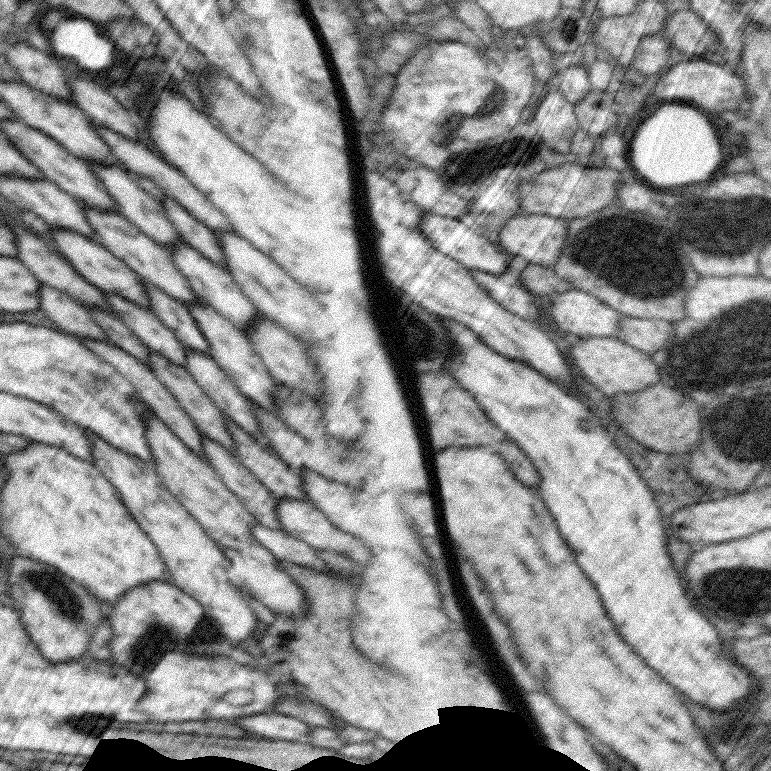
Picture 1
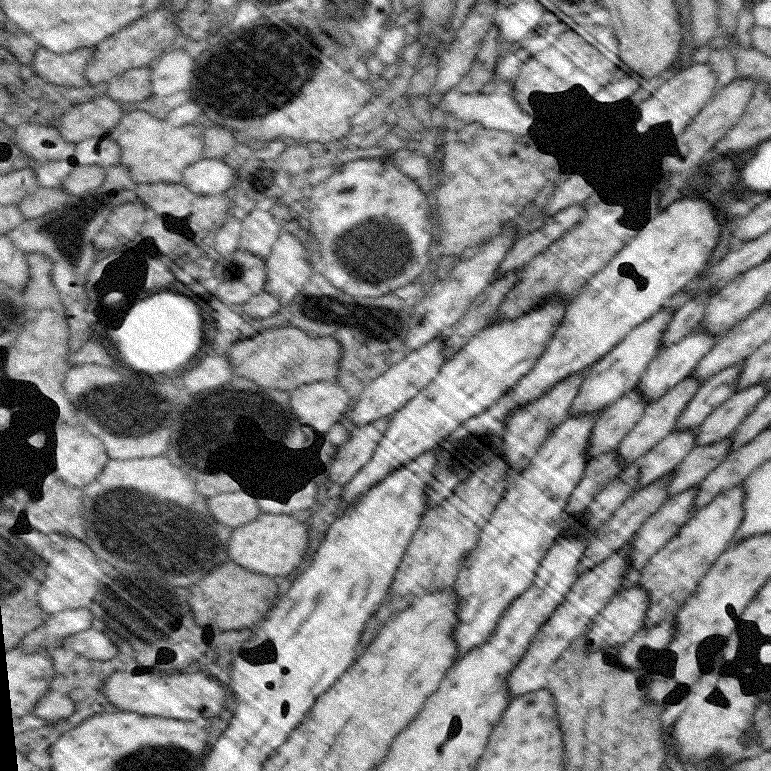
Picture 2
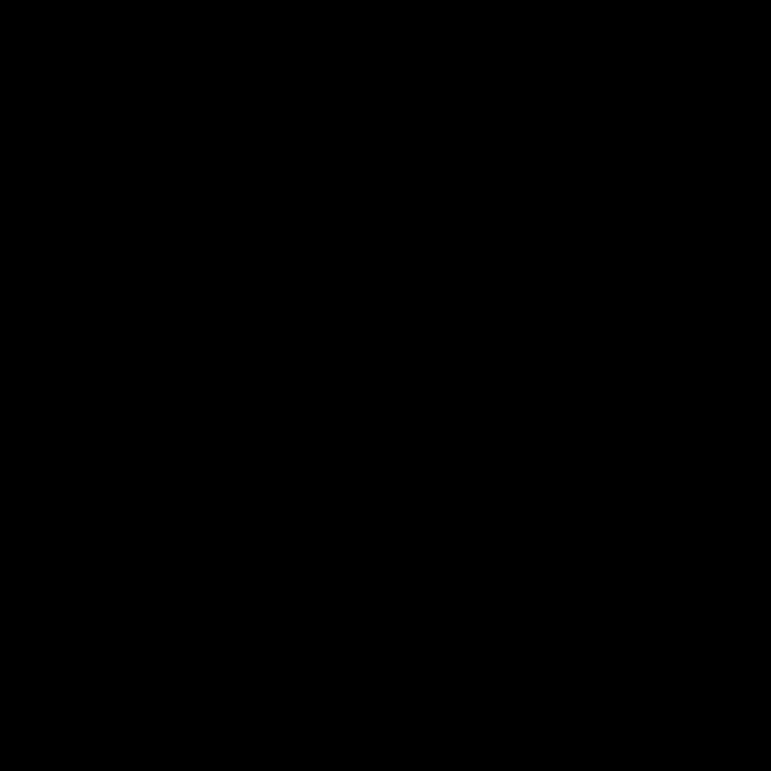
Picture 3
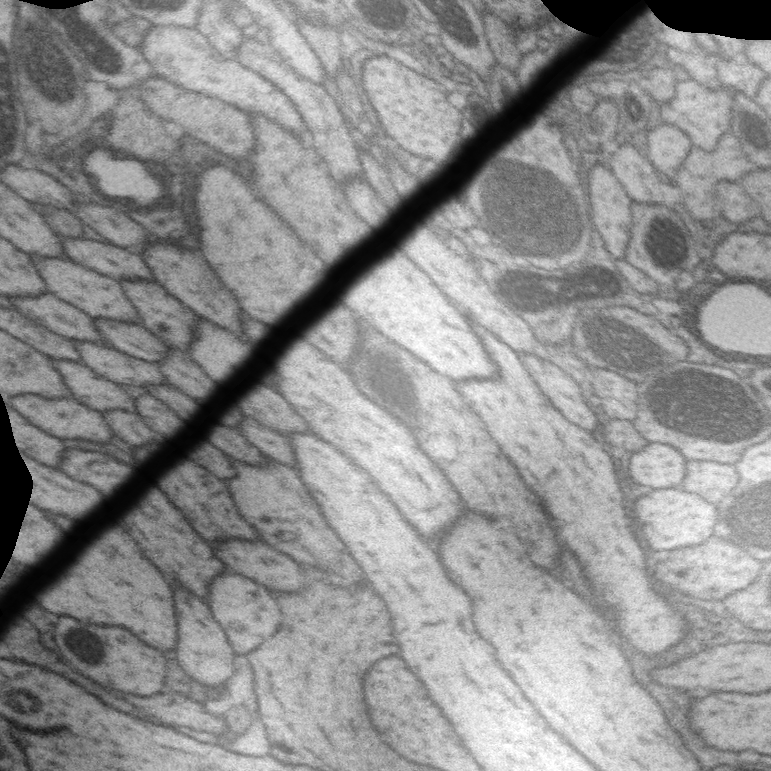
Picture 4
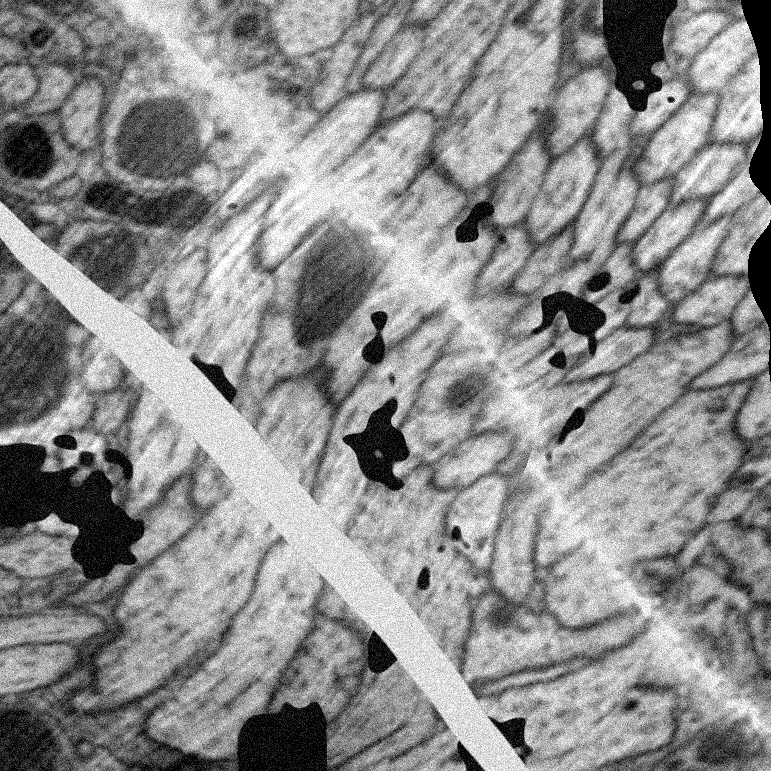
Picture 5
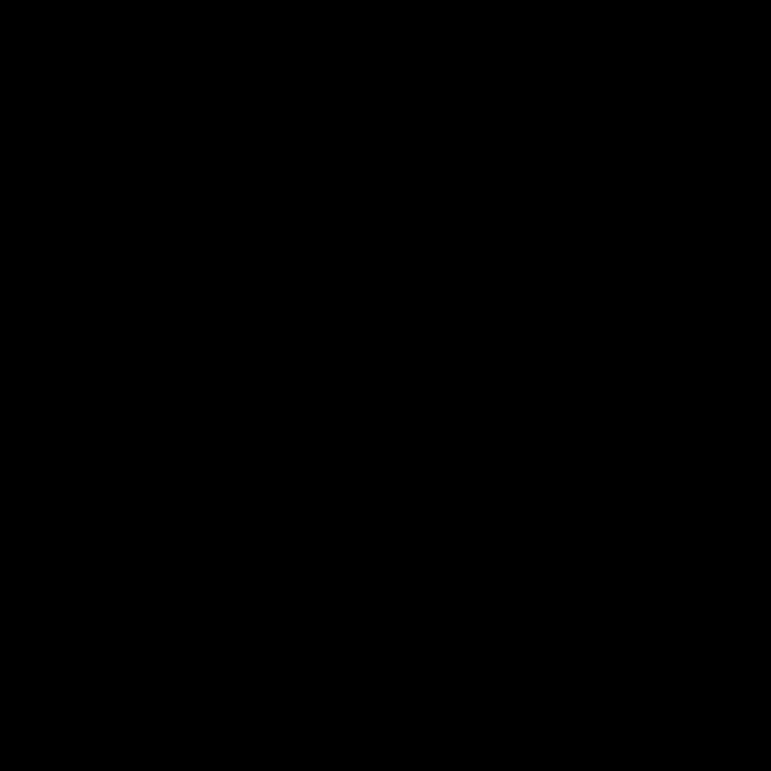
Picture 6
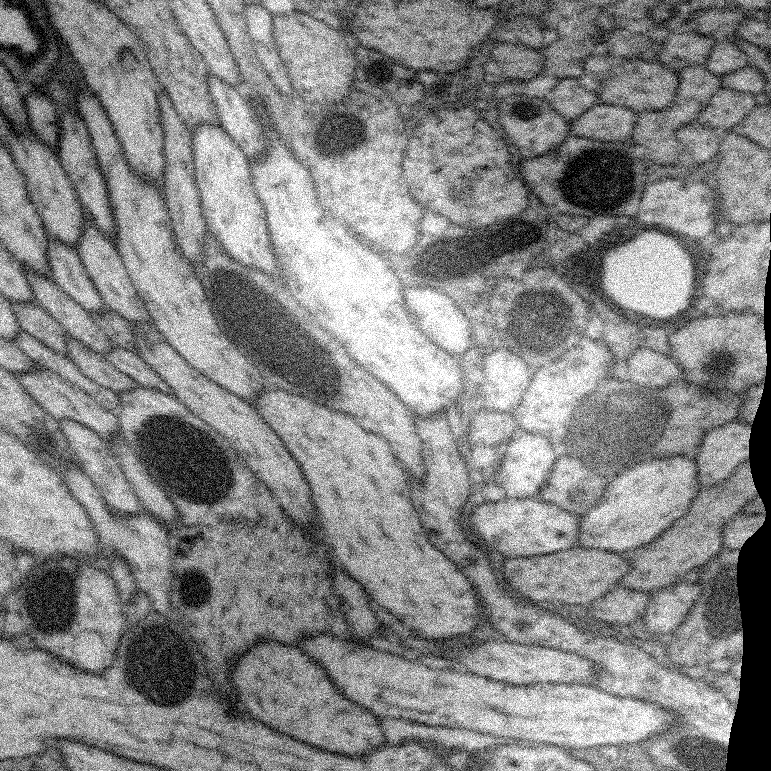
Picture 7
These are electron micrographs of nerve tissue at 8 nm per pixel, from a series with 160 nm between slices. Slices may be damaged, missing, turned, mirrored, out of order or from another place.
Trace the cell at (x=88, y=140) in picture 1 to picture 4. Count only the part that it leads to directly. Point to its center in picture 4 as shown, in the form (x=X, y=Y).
(x=8, y=214)

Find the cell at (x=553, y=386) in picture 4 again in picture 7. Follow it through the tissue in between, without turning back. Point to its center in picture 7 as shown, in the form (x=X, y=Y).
(x=432, y=311)

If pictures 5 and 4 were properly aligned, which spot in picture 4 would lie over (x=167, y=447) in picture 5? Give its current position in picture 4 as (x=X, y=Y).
(x=579, y=487)

